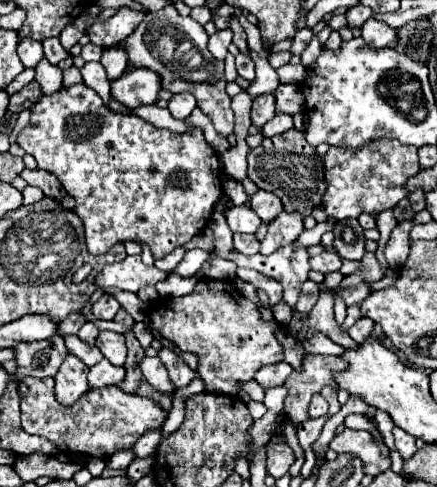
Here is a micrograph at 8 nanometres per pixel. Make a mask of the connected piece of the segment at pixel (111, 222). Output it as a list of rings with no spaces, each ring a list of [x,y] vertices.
[[[79,83],[53,95],[43,95],[31,109],[29,123],[19,131],[17,143],[33,155],[39,169],[53,173],[67,195],[75,199],[75,213],[81,217],[91,255],[103,255],[115,243],[141,241],[151,247],[155,259],[169,255],[175,247],[191,241],[211,219],[213,209],[223,195],[219,155],[207,145],[201,129],[175,135],[157,129],[135,115],[115,113],[105,107],[103,99]]]

